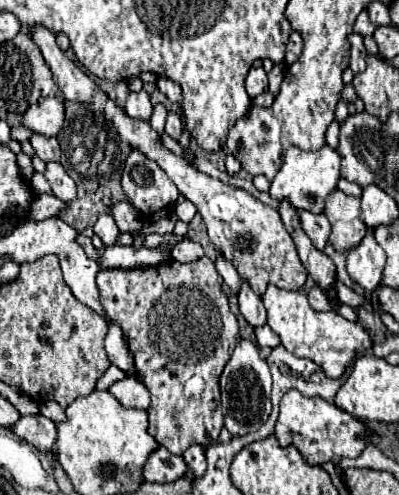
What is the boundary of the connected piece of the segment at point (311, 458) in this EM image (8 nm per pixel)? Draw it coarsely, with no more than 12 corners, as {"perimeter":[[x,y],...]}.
{"perimeter":[[286,391],[274,435],[308,465],[358,457],[364,423]]}

